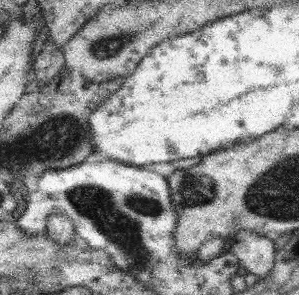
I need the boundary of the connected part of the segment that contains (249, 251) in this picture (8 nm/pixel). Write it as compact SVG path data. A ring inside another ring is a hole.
M240 229L230 242L230 250L239 258L239 263L259 279L265 279L275 267L277 251L271 236L260 236L252 229Z

